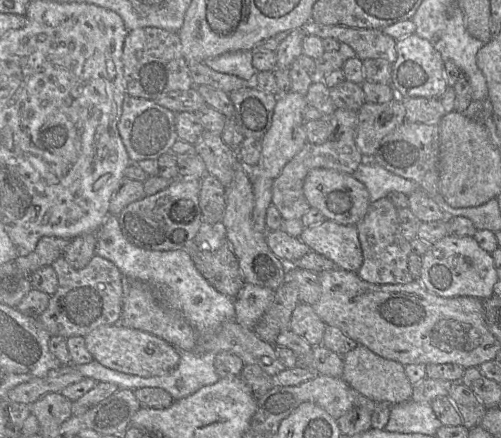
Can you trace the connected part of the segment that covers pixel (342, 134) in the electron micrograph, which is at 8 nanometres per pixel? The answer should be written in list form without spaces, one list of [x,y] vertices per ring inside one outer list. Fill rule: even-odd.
[[[336,108],[329,117],[326,117],[332,125],[332,134],[327,141],[322,144],[307,142],[301,151],[284,166],[280,175],[273,180],[271,203],[276,206],[283,219],[301,219],[309,210],[310,205],[304,196],[303,185],[310,170],[325,168],[352,174],[363,162],[365,157],[355,143],[357,117],[356,111]]]

